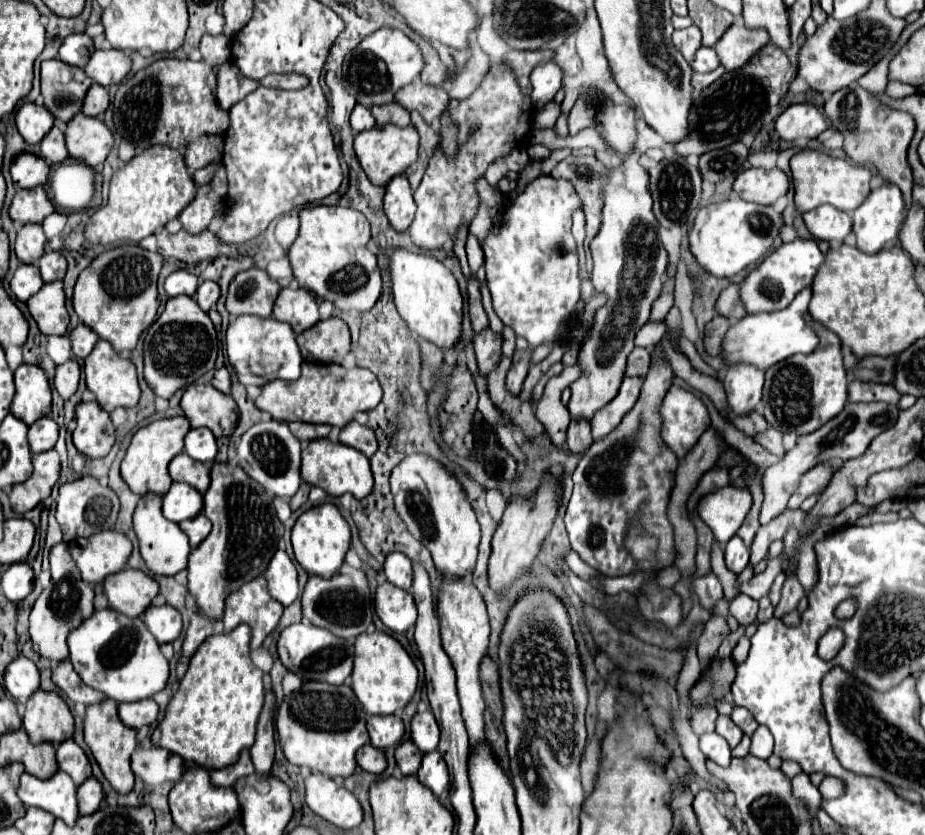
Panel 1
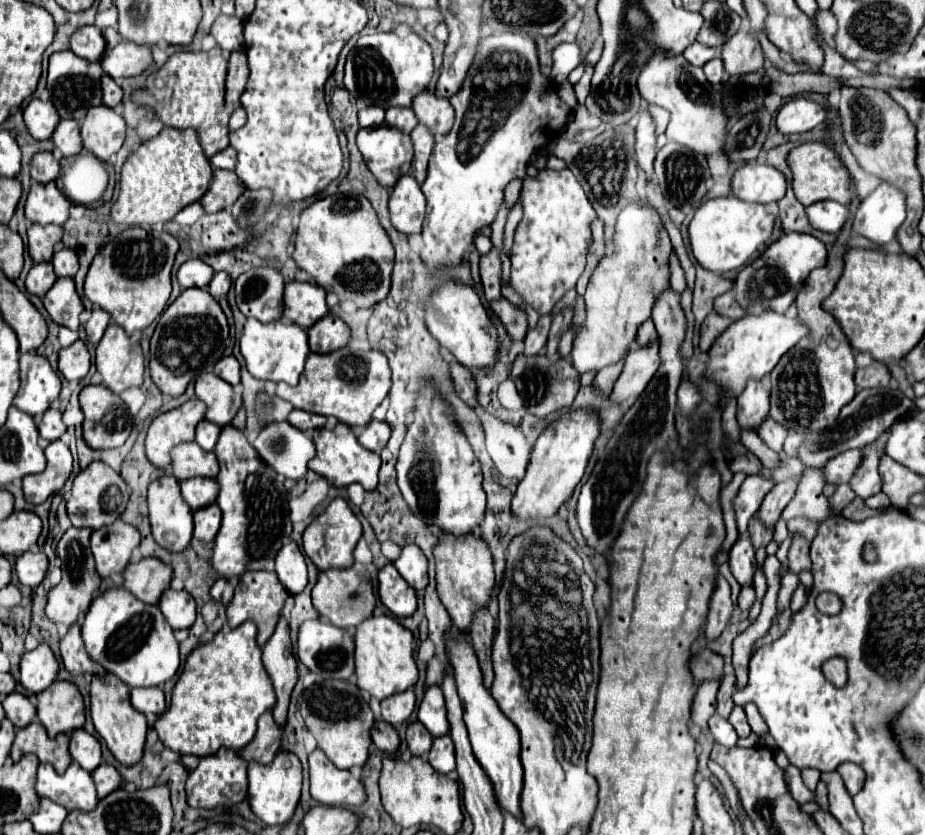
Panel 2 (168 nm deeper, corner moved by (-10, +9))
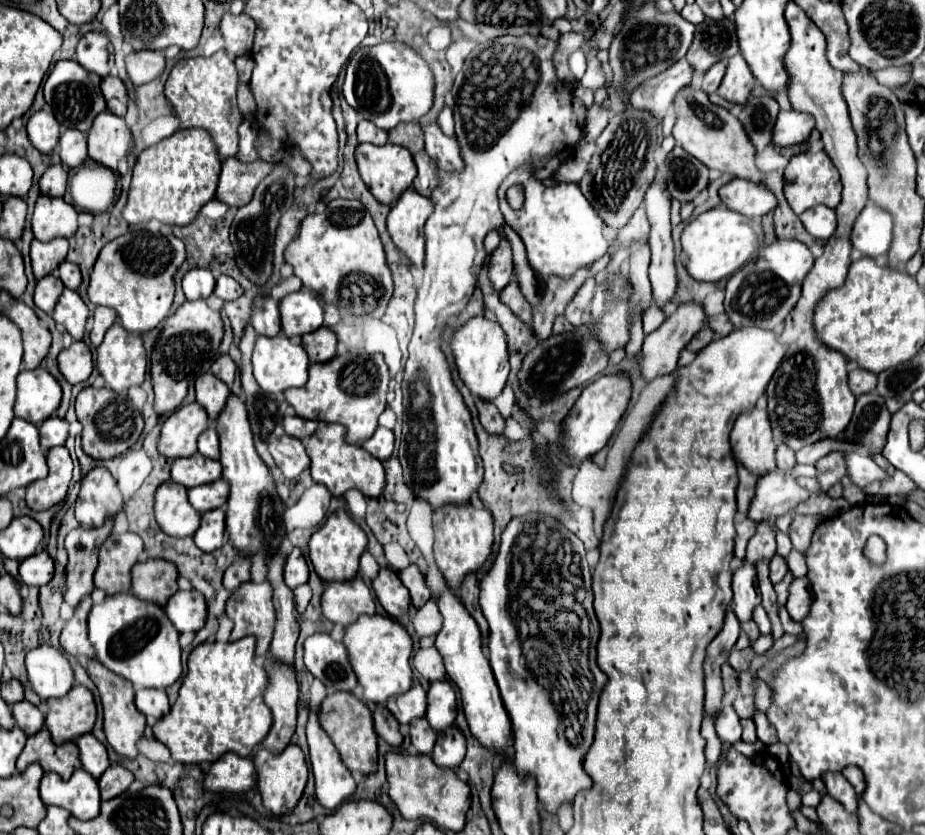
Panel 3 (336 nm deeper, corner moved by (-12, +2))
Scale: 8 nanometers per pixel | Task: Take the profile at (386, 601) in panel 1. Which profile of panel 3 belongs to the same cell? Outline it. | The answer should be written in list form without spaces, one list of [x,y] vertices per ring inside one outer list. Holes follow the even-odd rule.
[[[380,568],[378,576],[372,580],[372,588],[378,602],[392,618],[402,618],[408,612],[410,594],[392,568]]]

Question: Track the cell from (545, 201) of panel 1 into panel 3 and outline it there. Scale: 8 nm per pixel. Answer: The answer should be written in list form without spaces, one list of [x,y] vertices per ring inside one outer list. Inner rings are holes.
[[[522,166],[520,170],[514,170],[504,178],[498,188],[498,200],[506,224],[522,238],[528,252],[528,262],[542,280],[546,280],[550,274],[570,278],[578,268],[596,262],[608,250],[608,244],[602,236],[602,220],[596,216],[578,184],[562,182],[554,188],[548,188],[532,176],[528,166]],[[514,184],[522,184],[526,190],[524,208],[518,212],[512,210],[506,200],[506,190]]]

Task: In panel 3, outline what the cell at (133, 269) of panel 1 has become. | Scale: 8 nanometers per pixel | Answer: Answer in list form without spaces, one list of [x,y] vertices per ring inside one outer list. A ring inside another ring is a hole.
[[[148,230],[128,232],[102,248],[90,276],[88,298],[96,306],[114,308],[128,332],[142,334],[154,330],[172,308],[174,276],[184,260],[184,242],[174,234],[164,236]]]

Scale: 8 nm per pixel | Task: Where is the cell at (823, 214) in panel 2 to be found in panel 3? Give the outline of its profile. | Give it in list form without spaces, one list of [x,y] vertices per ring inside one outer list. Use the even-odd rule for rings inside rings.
[[[814,206],[800,216],[804,228],[818,240],[828,240],[836,230],[836,214],[828,206]]]

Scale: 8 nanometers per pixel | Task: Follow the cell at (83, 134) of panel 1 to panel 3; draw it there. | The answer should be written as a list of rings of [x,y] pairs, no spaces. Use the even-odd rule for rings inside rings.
[[[102,112],[100,118],[94,120],[88,132],[88,154],[98,164],[116,170],[118,160],[128,156],[134,150],[132,134],[124,122],[124,118]]]

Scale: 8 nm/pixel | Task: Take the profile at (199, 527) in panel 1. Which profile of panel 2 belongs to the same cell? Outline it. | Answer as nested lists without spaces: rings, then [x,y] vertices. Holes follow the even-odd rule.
[[[216,503],[194,511],[194,537],[210,543],[218,533],[220,519],[222,519],[222,515],[220,515],[220,507]]]

